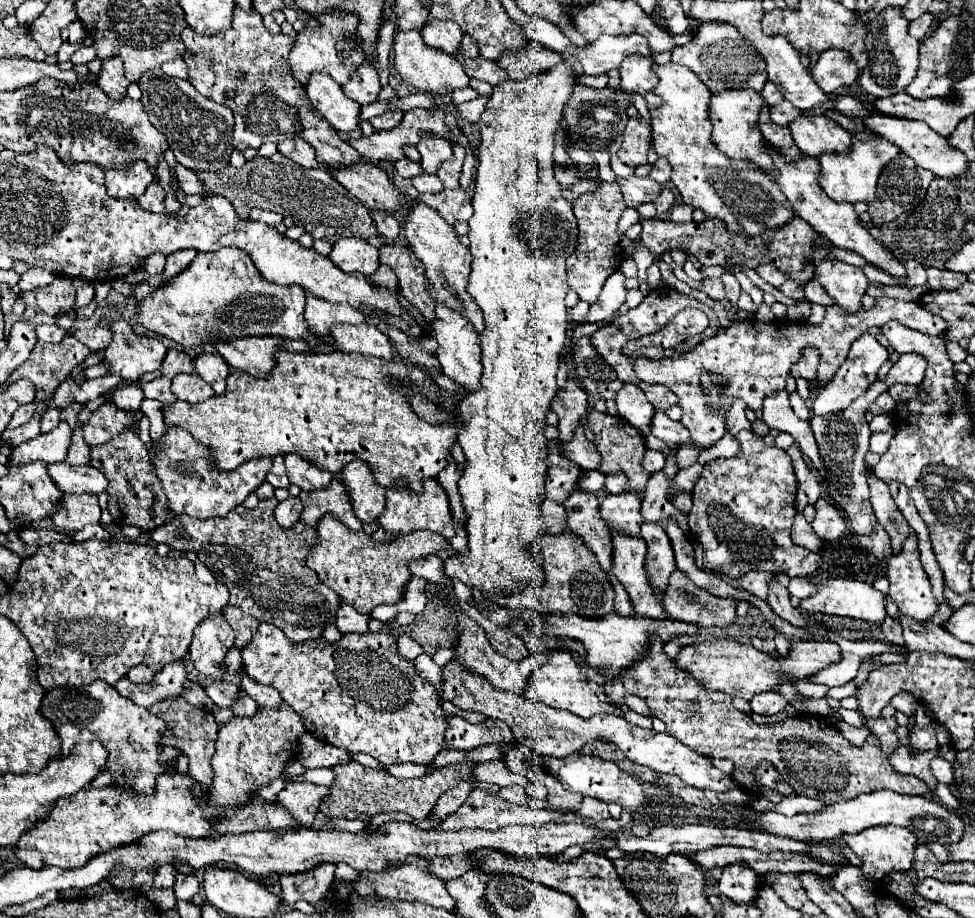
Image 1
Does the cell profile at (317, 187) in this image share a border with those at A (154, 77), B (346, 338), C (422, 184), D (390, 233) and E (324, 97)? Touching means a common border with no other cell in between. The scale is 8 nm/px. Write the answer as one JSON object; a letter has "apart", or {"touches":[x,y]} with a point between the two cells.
{"A":{"touches":[212,171]},"B":"apart","C":"apart","D":{"touches":[373,222]},"E":"apart"}

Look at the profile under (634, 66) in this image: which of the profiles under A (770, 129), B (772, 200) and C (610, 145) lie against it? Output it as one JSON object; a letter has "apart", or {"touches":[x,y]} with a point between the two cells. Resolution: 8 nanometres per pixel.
{"A":"apart","B":{"touches":[656,76]},"C":{"touches":[626,91]}}

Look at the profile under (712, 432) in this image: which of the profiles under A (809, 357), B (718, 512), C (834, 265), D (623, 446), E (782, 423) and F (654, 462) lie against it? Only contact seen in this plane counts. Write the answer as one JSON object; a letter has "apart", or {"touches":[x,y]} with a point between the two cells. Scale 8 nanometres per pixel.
{"A":{"touches":[801,357]},"B":{"touches":[729,409]},"C":{"touches":[847,311]},"D":"apart","E":{"touches":[768,394]},"F":"apart"}

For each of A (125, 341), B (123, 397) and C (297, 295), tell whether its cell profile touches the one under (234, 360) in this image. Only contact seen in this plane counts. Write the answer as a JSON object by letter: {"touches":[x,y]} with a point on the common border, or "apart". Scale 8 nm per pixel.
{"A":"apart","B":"apart","C":{"touches":[249,336]}}

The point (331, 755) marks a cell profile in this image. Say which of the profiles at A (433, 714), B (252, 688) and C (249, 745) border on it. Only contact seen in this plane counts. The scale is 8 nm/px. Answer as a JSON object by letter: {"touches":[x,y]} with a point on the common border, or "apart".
{"A":{"touches":[328,743]},"B":"apart","C":{"touches":[299,743]}}

